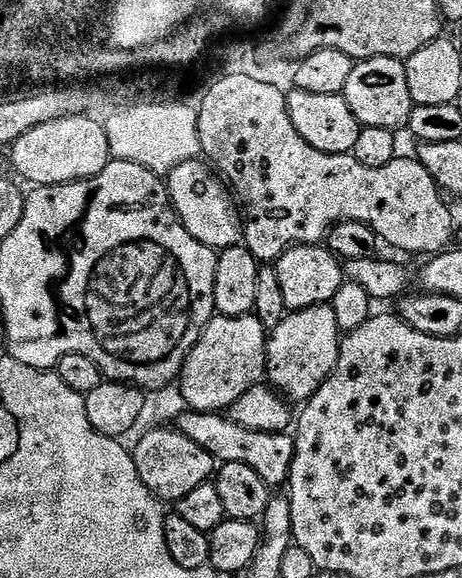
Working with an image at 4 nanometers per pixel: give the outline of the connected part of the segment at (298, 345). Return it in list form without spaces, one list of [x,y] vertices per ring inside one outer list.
[[[329,304],[289,311],[269,331],[266,340],[266,378],[269,385],[291,403],[306,403],[336,368],[343,337],[344,331],[336,324],[336,312],[332,312]]]

